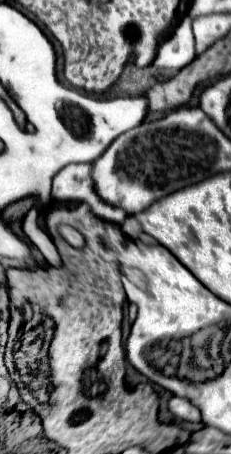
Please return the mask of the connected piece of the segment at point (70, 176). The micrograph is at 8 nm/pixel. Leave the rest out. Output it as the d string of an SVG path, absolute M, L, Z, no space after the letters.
M78 163L78 165L66 165L56 177L52 185L52 197L58 201L82 201L74 197L84 197L84 203L92 207L92 213L100 217L102 221L122 225L126 217L116 217L116 213L110 213L108 205L100 205L98 195L94 193L94 183L90 177L90 163Z

